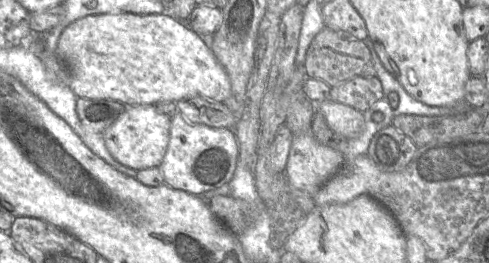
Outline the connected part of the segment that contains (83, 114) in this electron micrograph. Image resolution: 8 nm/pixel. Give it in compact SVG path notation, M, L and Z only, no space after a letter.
M78 97L76 112L81 123L96 133L103 133L127 109L115 100L91 100Z

